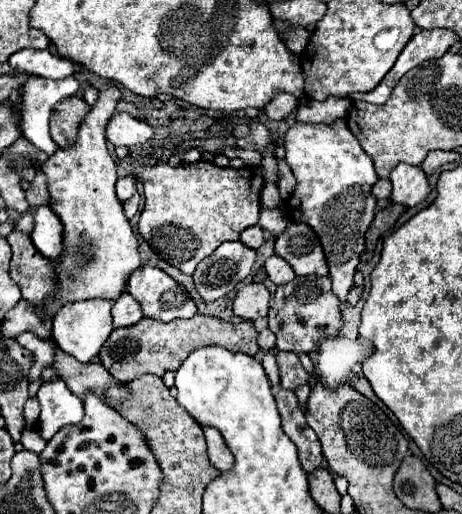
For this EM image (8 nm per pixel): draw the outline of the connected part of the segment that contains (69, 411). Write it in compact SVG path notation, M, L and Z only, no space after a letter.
M61 382L41 384L37 392L41 414L37 420L37 432L49 440L67 424L77 424L83 418L83 402Z

